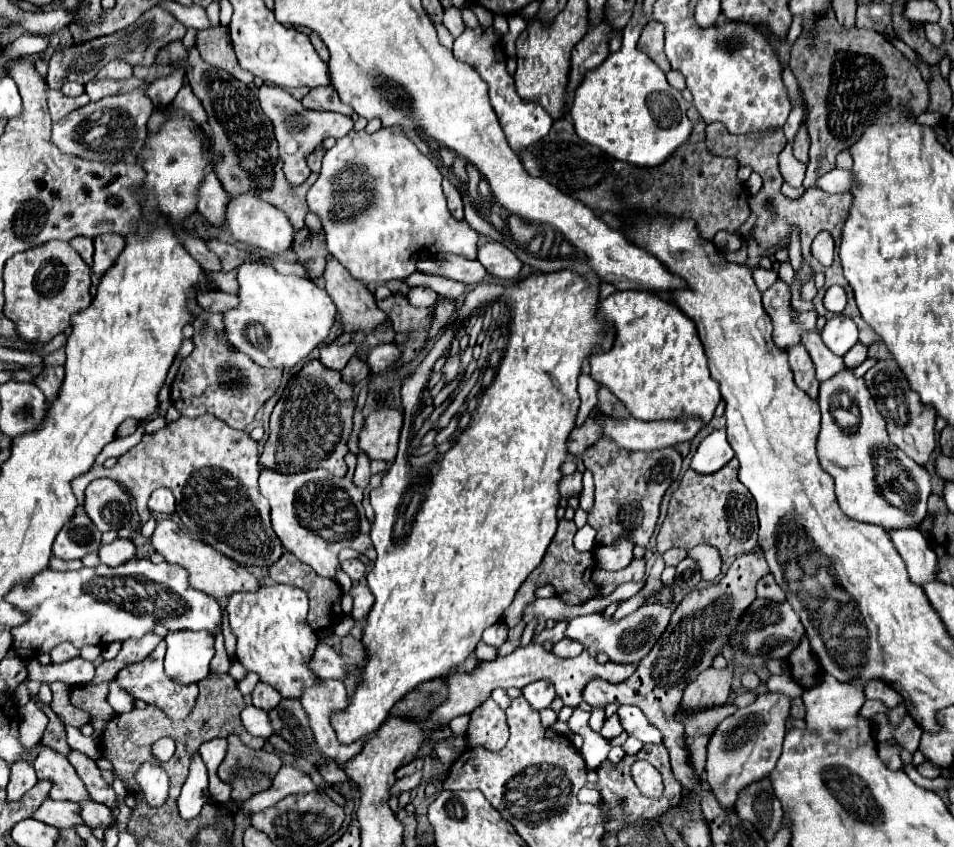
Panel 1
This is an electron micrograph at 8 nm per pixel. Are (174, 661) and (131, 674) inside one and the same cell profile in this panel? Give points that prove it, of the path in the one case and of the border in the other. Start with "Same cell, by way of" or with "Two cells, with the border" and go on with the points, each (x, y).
Two cells, with the border (163, 640), (167, 645), (163, 662), (164, 671), (172, 681), (182, 685)

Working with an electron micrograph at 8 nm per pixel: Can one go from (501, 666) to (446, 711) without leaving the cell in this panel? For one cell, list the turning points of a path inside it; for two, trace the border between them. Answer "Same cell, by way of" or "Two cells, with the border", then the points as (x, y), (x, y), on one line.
Same cell, by way of (479, 690)

